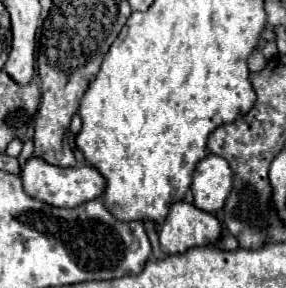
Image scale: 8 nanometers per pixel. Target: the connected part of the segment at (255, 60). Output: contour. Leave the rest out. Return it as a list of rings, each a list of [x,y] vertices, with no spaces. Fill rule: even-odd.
[[[253,50],[251,56],[249,56],[249,70],[251,70],[251,72],[259,72],[259,70],[265,68],[265,64],[267,64],[267,60],[265,60],[265,56],[261,54],[261,50]]]

